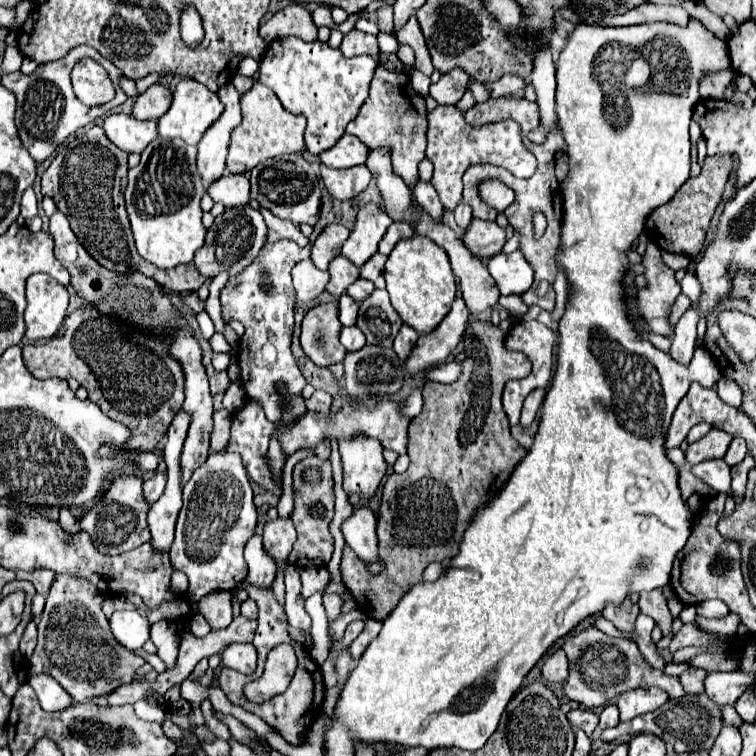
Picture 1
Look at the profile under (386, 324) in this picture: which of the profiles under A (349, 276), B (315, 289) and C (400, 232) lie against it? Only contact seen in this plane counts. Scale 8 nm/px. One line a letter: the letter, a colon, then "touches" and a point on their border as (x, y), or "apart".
A: apart
B: apart
C: apart

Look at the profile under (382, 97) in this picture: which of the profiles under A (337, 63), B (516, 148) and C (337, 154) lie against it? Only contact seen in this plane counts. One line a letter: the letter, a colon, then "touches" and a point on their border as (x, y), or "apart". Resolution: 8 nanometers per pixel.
A: touches (364, 100)
B: touches (425, 134)
C: touches (358, 139)

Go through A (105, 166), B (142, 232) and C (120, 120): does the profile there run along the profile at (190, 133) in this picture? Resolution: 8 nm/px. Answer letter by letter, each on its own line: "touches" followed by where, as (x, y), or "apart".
A: apart
B: touches (177, 138)
C: touches (157, 128)

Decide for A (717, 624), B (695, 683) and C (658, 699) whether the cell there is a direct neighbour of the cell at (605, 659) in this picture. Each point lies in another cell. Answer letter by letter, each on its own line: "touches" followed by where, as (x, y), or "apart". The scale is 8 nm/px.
A: apart
B: touches (681, 685)
C: touches (644, 687)

